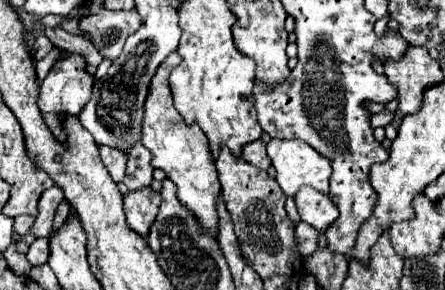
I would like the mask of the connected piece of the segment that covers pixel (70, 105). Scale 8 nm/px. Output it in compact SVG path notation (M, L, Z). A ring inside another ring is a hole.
M60 51L60 57L58 57L56 63L52 65L50 73L46 75L46 79L40 83L40 95L38 95L40 111L44 113L46 125L52 129L52 133L54 133L56 139L60 139L60 141L64 141L64 131L62 131L62 127L60 127L60 117L64 117L64 115L78 115L78 113L82 111L84 103L88 103L88 97L92 95L94 77L88 75L86 65L88 65L88 63L86 63L84 55Z

